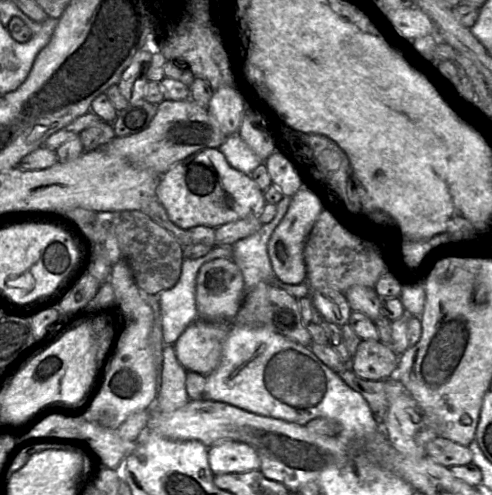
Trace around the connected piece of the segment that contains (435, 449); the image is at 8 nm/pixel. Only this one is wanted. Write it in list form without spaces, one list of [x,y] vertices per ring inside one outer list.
[[[434,435],[425,448],[430,457],[447,467],[469,464],[473,460],[469,446],[460,445],[439,435]]]

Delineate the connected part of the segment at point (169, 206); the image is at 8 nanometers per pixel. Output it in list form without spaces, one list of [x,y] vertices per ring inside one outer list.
[[[218,148],[202,149],[173,165],[160,177],[156,197],[169,219],[183,230],[196,226],[217,228],[236,220],[259,217],[266,204],[263,191],[251,176],[233,168]]]

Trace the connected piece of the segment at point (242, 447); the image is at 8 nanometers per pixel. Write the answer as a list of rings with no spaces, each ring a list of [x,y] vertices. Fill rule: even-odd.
[[[223,441],[208,447],[209,467],[214,475],[260,469],[260,459],[248,444]]]

